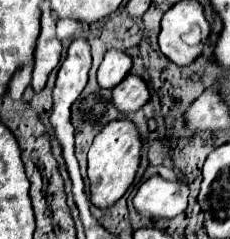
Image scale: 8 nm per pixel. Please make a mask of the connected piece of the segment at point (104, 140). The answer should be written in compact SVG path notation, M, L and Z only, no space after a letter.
M117 119L113 123L107 123L95 137L91 149L89 149L89 189L91 189L91 203L97 207L111 207L115 201L123 197L123 193L133 183L139 161L141 161L141 137L133 121L129 119Z

